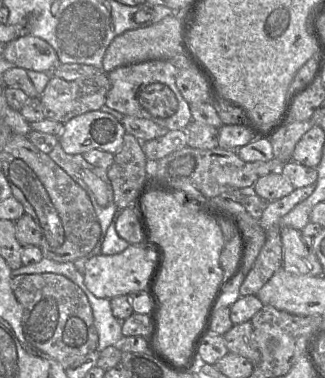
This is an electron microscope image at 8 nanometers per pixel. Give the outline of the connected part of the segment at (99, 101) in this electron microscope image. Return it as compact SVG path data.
M102 71L90 78L66 81L52 76L39 94L45 119L66 123L89 111L99 111L105 105L110 80Z

